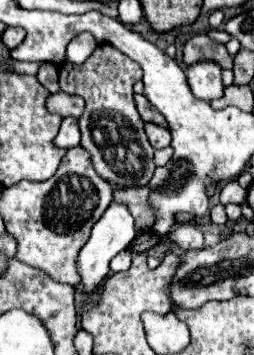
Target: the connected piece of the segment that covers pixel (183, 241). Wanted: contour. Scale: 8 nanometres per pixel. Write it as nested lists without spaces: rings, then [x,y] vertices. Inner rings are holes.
[[[180,223],[176,229],[170,233],[170,241],[174,241],[180,249],[190,251],[190,249],[202,249],[204,247],[204,237],[198,227],[192,223]]]

